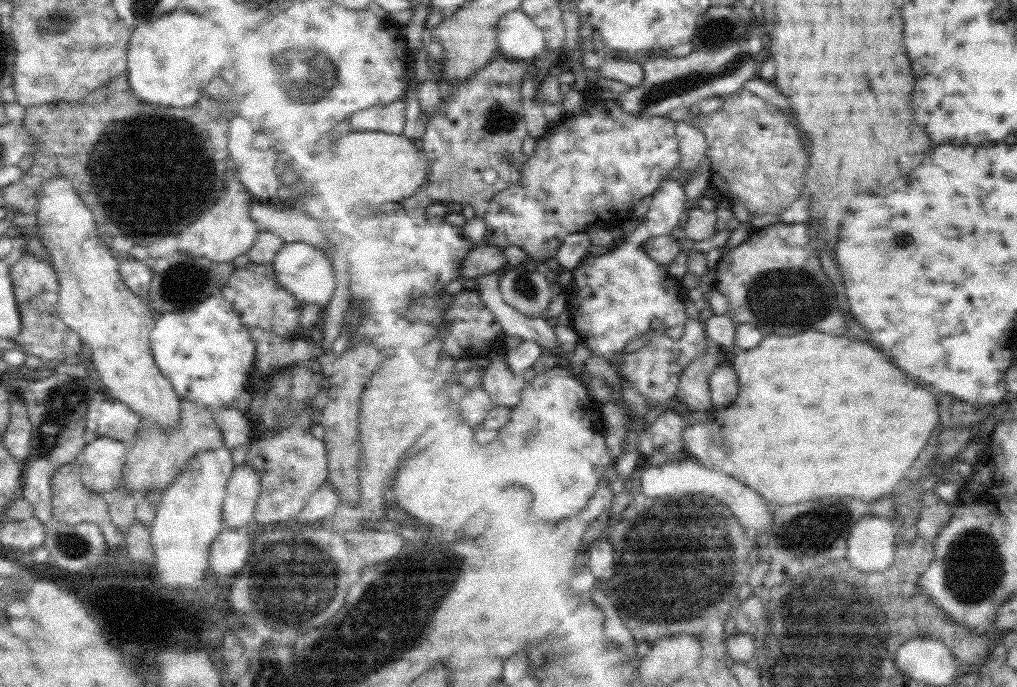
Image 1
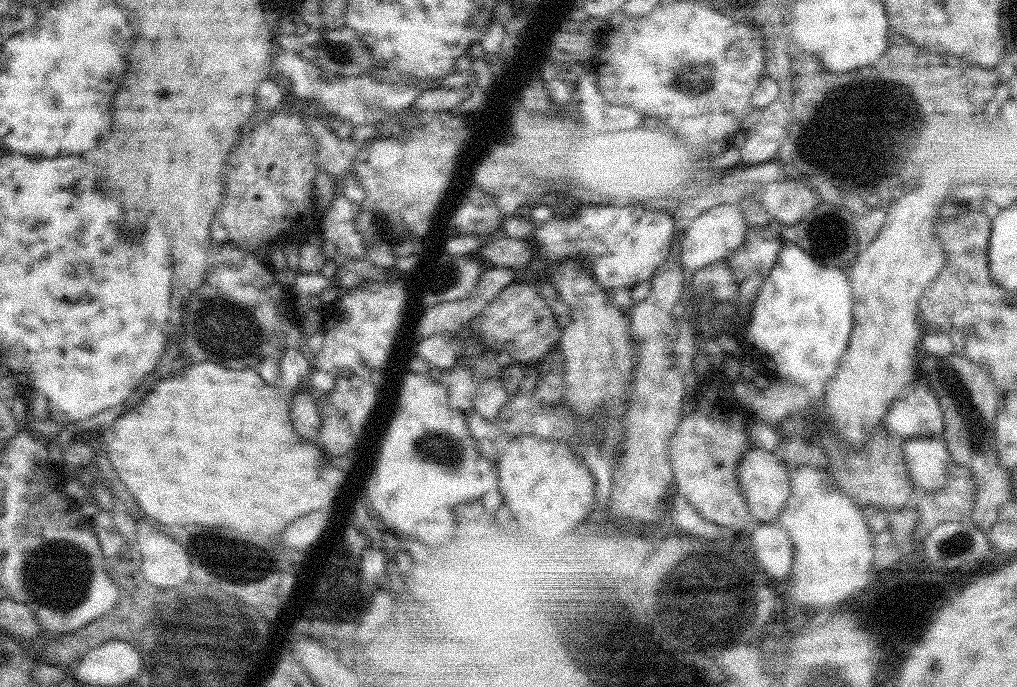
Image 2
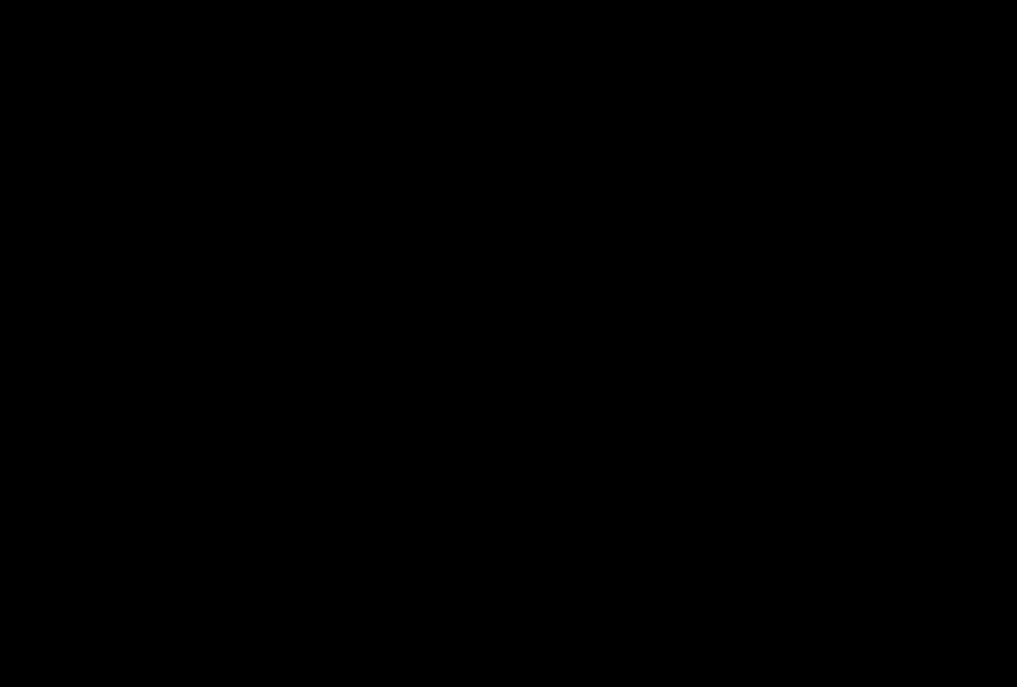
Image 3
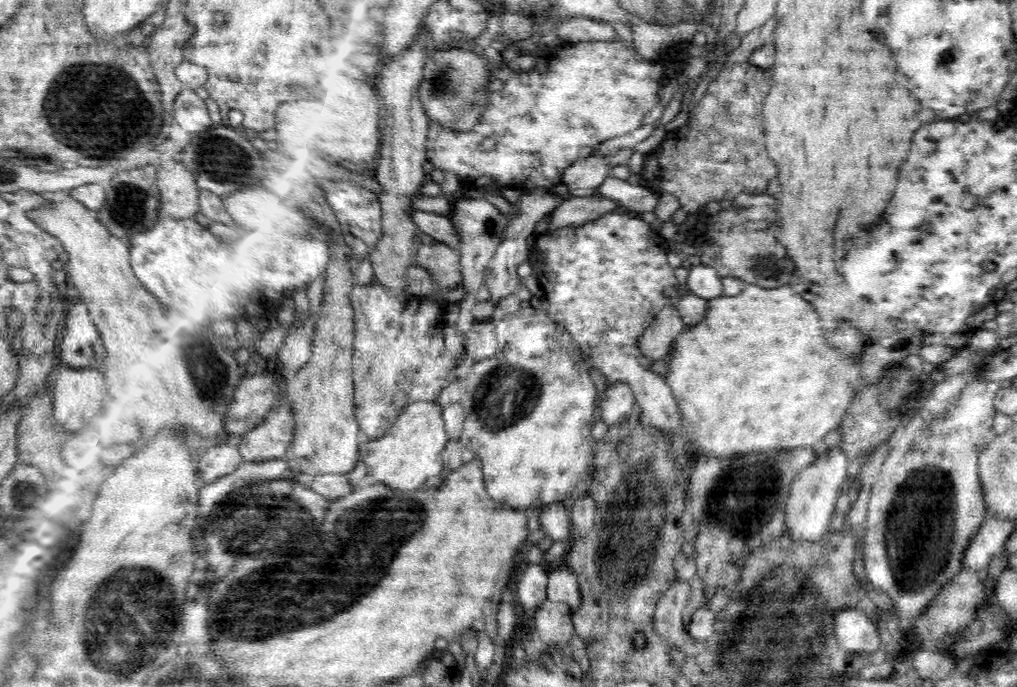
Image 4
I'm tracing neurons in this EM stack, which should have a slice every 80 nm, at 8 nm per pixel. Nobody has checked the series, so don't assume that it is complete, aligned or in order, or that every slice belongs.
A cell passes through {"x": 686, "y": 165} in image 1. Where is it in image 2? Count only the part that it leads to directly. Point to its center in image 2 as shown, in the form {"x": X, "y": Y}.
{"x": 335, "y": 156}

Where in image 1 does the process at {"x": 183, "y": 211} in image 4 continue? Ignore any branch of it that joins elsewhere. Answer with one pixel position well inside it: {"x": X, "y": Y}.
{"x": 226, "y": 232}

